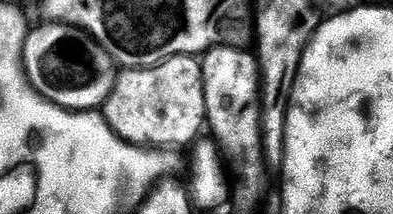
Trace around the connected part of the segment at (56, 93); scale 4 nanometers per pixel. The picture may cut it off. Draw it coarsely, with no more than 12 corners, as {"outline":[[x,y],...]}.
{"outline":[[45,22],[26,35],[21,66],[30,87],[70,112],[100,109],[114,69],[93,69],[70,47],[66,25]]}

